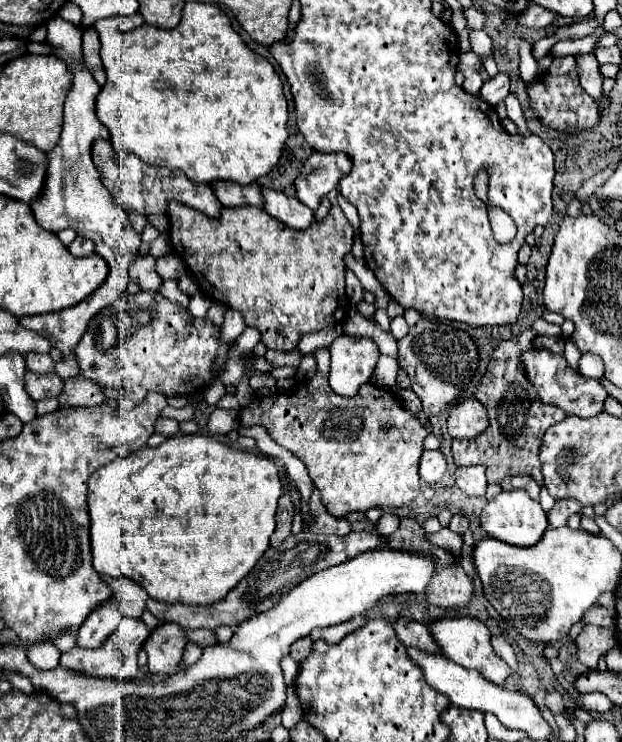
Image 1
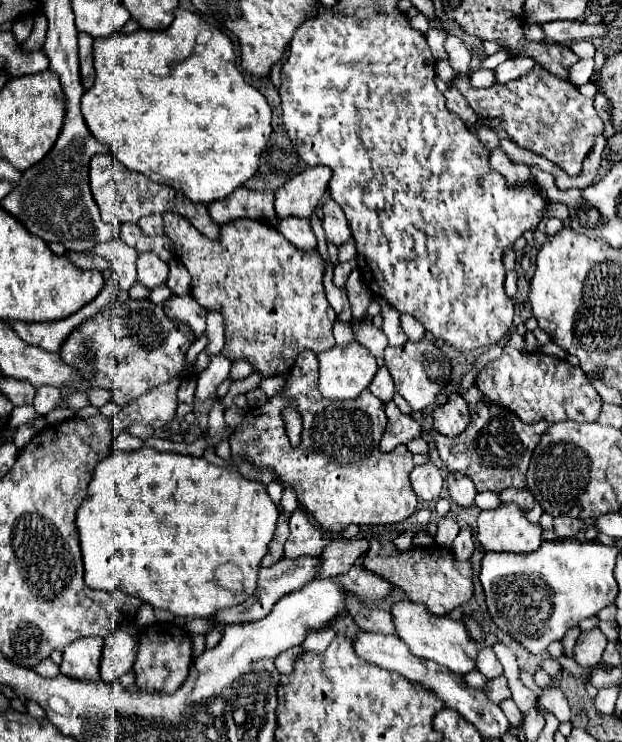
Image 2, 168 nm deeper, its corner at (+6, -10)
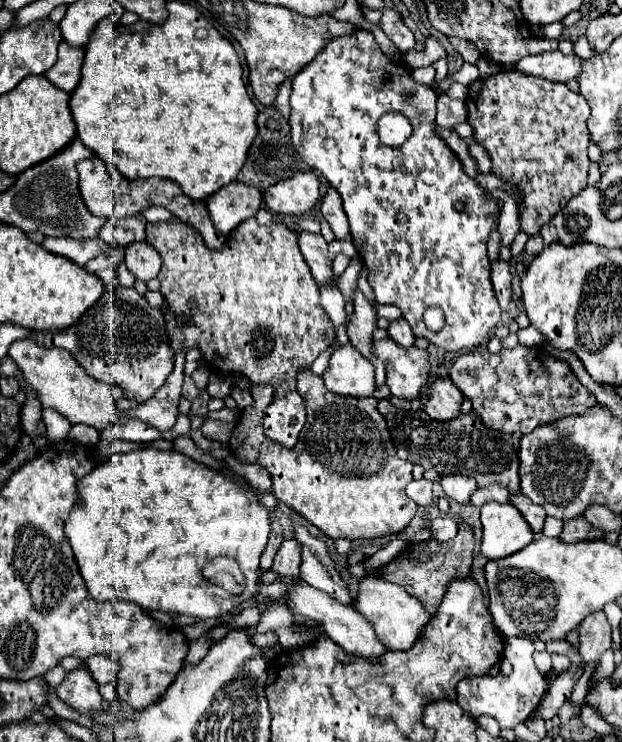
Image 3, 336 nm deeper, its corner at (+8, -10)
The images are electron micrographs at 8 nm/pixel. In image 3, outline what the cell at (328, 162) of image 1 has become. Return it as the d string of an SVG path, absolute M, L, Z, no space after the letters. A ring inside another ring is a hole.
M297 173L265 191L267 209L283 215L303 215L319 201L319 179L315 173Z

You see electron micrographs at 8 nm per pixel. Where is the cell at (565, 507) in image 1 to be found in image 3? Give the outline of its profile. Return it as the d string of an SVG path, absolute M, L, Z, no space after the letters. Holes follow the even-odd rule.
M579 517L579 519L569 519L563 525L563 531L559 535L561 541L565 543L577 543L577 541L589 541L589 539L603 539L605 533L591 527L591 523L587 523L587 519Z

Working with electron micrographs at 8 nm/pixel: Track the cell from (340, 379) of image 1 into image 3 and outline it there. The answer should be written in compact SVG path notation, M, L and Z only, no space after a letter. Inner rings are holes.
M351 343L337 347L323 373L329 391L349 397L371 397L375 391L373 363L363 357Z

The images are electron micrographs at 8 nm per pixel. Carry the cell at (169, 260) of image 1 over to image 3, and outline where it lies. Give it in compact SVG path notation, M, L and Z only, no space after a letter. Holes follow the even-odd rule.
M145 241L131 243L125 249L125 265L139 281L149 281L157 277L161 269L161 257L159 253Z

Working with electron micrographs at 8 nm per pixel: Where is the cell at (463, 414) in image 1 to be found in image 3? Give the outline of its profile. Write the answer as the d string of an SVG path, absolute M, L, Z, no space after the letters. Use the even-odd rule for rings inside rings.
M449 377L437 379L431 385L429 399L425 403L425 413L435 421L449 421L459 415L463 399L463 393L451 383Z

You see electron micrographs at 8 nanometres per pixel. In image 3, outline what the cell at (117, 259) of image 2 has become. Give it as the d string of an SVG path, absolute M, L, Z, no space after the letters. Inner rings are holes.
M45 237L41 247L51 251L51 253L57 253L57 255L71 259L79 267L83 267L89 259L97 257L97 253L109 249L109 245L103 243L103 239L99 239L99 237L95 237L95 239L71 239L71 237L53 239L53 237Z

